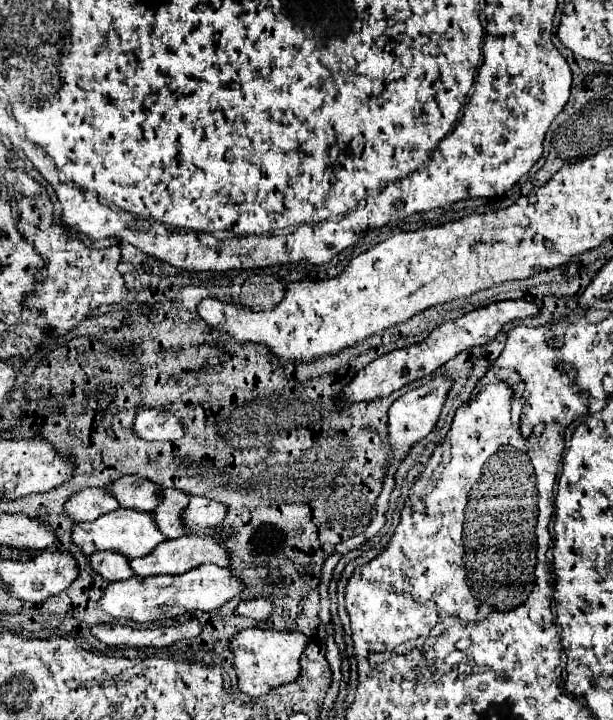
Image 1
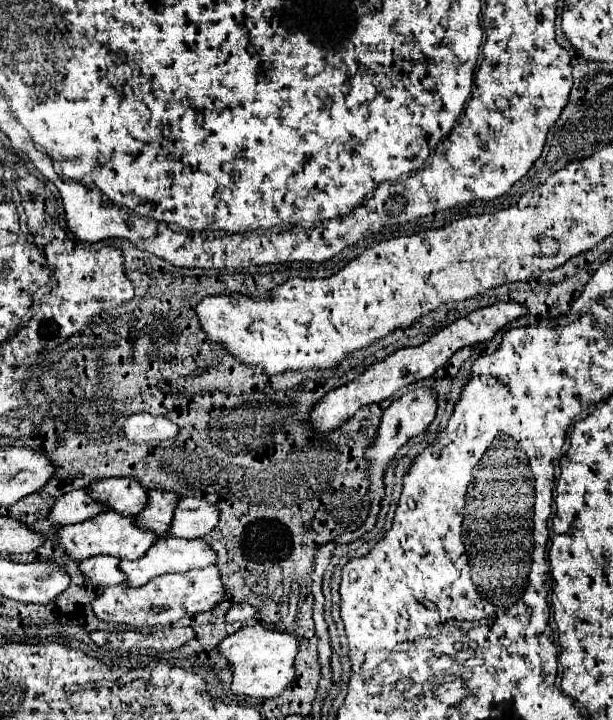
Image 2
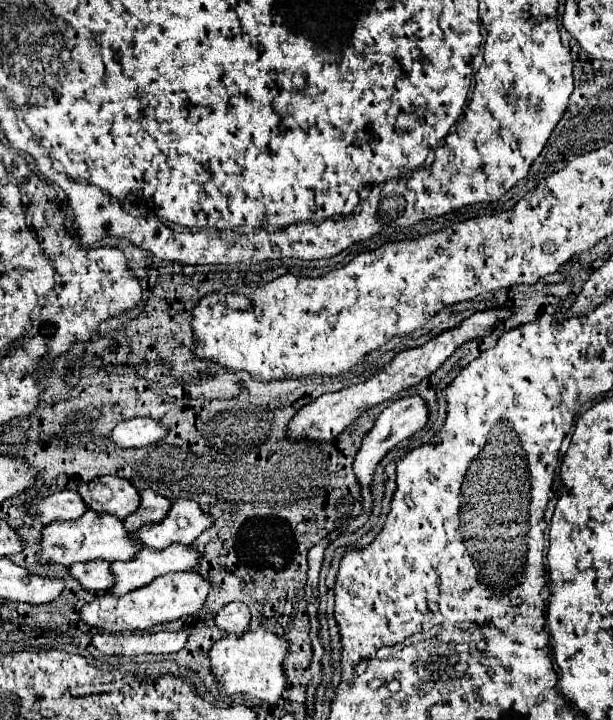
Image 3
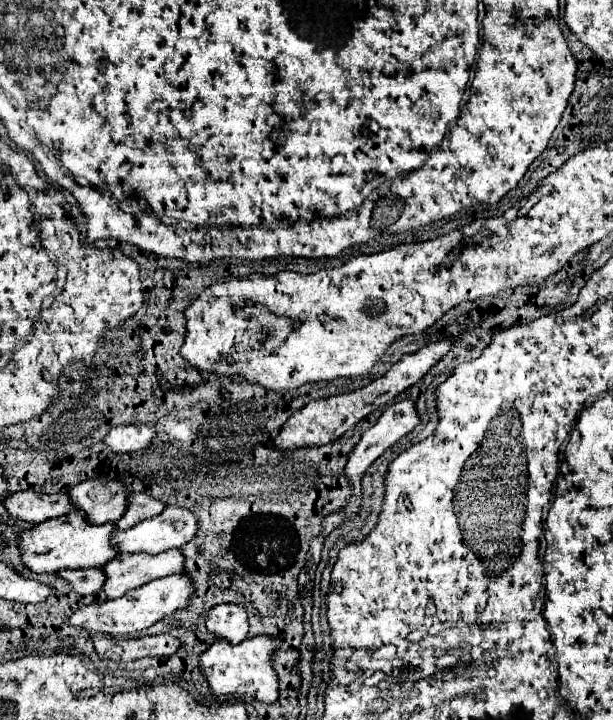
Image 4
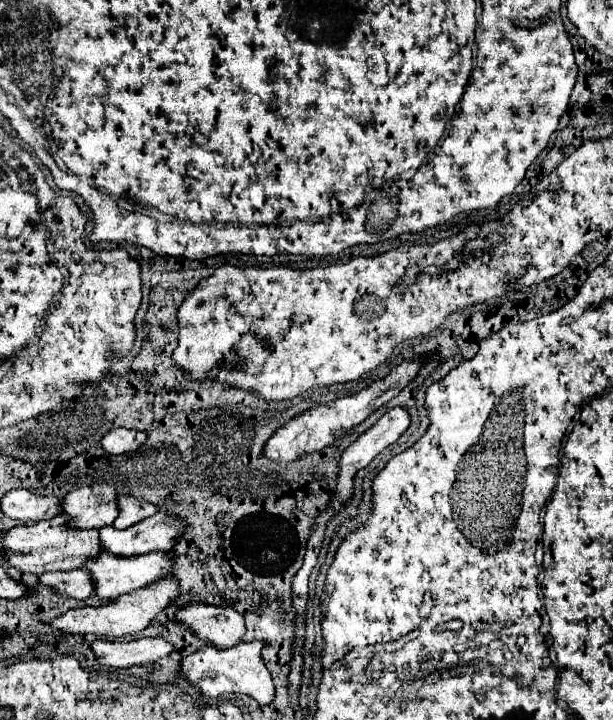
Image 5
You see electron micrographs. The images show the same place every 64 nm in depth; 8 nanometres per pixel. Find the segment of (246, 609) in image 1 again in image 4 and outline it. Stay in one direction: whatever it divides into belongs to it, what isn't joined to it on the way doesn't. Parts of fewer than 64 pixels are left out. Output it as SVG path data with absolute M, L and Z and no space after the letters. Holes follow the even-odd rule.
M220 604L210 608L204 622L208 632L212 632L218 640L228 640L230 644L238 644L248 634L246 612L236 604Z

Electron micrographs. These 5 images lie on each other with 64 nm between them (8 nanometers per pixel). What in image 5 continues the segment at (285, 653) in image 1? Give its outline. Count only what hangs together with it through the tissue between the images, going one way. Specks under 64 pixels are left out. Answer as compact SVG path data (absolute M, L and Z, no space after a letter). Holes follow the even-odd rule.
M240 642L232 648L218 650L212 646L204 646L202 650L182 658L178 676L188 680L192 688L198 688L204 696L220 696L220 694L246 694L252 696L258 704L270 704L274 700L274 684L270 678L268 668L260 656L262 642Z

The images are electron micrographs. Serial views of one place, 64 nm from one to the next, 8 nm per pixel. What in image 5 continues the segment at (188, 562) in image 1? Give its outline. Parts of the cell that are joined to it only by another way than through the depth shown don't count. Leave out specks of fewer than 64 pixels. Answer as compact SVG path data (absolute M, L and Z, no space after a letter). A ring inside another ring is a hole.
M100 552L96 558L88 558L80 570L86 570L92 576L94 582L94 594L100 600L112 600L118 598L122 594L134 592L146 584L150 584L152 580L164 578L170 572L170 554L162 554L162 552L148 552L142 556L132 556L132 558L124 558L120 560L118 556L112 556L108 552Z

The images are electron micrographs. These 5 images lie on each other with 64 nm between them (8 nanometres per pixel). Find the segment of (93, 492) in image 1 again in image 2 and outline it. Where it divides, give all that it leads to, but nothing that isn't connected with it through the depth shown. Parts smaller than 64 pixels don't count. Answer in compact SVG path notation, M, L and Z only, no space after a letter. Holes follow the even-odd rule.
M72 490L60 496L52 504L48 512L48 520L52 524L76 524L80 520L88 520L100 514L100 510L106 510L106 508L100 508L92 498L86 496L84 490Z

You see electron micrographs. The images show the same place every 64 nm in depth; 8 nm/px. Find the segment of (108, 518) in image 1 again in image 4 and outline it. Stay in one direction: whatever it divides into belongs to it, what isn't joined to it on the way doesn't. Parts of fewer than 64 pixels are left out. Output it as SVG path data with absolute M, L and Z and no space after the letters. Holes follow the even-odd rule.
M70 512L58 518L50 518L32 526L30 530L22 530L18 538L18 548L22 562L32 572L58 572L70 568L98 568L104 560L112 560L116 550L108 544L108 536L112 534L114 524L88 524L80 512Z

